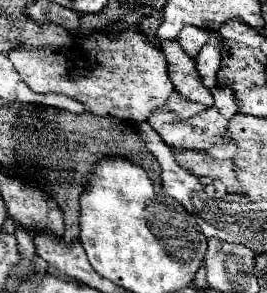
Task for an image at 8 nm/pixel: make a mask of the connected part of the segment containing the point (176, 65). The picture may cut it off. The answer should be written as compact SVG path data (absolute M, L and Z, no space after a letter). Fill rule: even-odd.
M159 39L159 43L169 63L169 77L173 81L175 91L187 101L195 101L205 107L211 107L213 95L199 83L199 75L195 75L195 61L179 47L177 41Z

